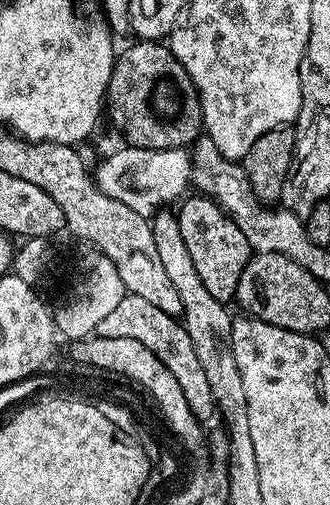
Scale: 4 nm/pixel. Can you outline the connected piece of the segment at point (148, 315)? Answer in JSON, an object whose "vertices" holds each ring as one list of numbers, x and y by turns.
{"vertices":[[131,293,119,299,115,308,99,319,95,333,98,337,126,337,143,343,143,347,147,347,147,351,156,355,159,363,163,363,163,367,175,375,175,380,179,382,179,387,183,387,183,395,187,395,187,403,191,403,191,411,198,421,205,423,209,416,214,416,215,406,211,387,207,384,207,374,195,356,191,335,187,335,184,324,178,318,159,311,159,307,147,303,147,299,139,299,139,295]]}

